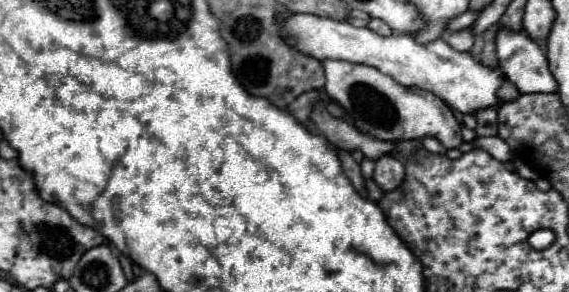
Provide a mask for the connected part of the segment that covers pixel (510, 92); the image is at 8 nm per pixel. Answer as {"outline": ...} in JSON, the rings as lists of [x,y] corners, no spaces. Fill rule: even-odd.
{"outline":[[[505,80],[503,86],[501,86],[499,92],[497,92],[497,98],[499,98],[501,104],[503,104],[503,102],[513,102],[515,98],[519,98],[519,90],[515,88],[515,84],[511,84],[509,80]]]}

